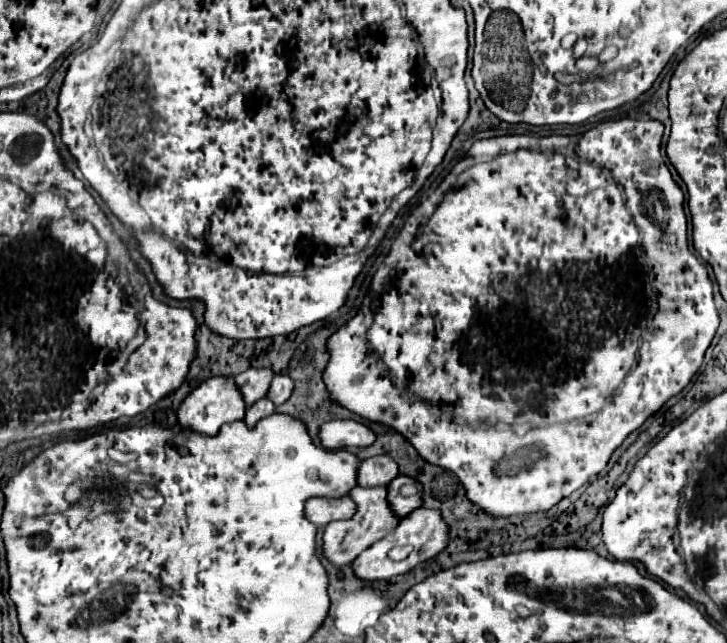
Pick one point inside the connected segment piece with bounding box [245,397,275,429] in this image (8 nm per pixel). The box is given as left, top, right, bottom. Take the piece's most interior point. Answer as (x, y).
(264, 408)

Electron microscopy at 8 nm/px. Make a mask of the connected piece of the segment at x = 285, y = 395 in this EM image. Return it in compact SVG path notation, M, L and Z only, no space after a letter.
M275 375L273 381L271 381L271 387L267 391L267 397L275 403L275 405L281 405L289 399L289 395L293 393L293 383L289 381L289 377L285 375Z

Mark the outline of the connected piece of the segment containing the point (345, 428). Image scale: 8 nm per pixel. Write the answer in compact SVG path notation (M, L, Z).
M355 419L327 421L319 427L319 439L325 449L367 447L373 443L373 431Z

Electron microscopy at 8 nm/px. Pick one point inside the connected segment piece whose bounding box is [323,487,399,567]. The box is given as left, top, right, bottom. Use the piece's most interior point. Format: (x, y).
(342, 540)

